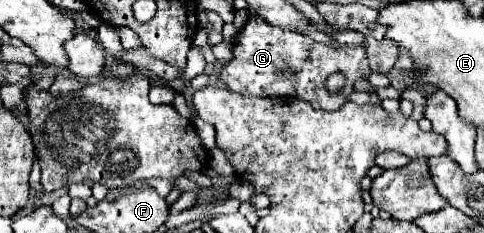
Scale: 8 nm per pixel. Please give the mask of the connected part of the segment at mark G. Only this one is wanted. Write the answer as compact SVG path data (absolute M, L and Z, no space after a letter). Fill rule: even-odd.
M250 17L242 31L234 39L234 59L222 67L220 79L242 95L256 97L296 97L308 101L316 109L338 109L348 101L352 93L352 83L356 79L366 79L370 67L366 65L366 51L358 47L332 47L310 39L308 35L298 35L294 31L282 31L268 25L260 17ZM332 73L342 73L346 77L344 87L338 93L326 89L326 81Z

